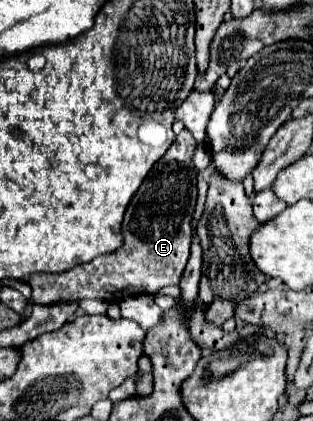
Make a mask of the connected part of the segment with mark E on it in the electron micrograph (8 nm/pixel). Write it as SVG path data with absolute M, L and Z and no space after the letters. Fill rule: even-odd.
M183 129L133 195L123 219L123 247L117 249L117 253L97 257L61 275L37 273L37 277L29 277L31 301L47 307L59 301L81 299L101 299L113 303L175 285L183 275L193 239L191 217L197 201L197 169L193 165L195 149L197 141L187 129Z

